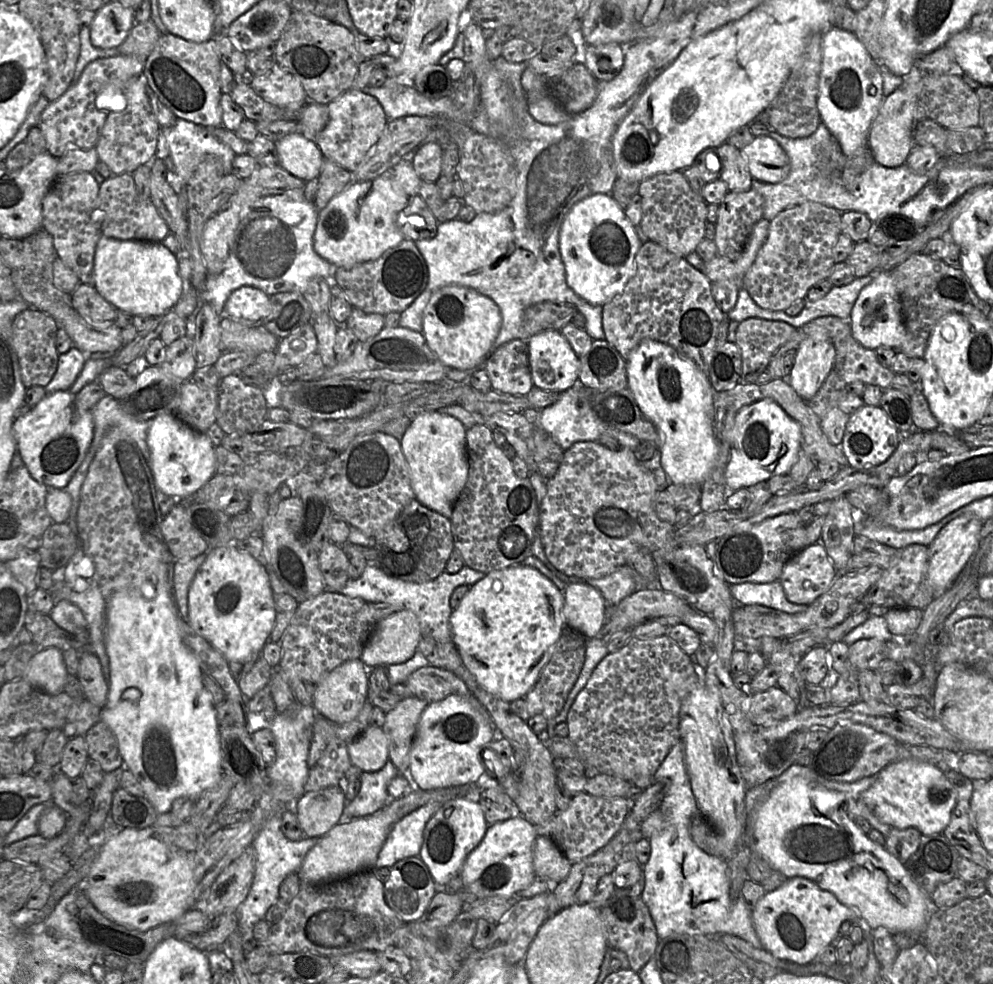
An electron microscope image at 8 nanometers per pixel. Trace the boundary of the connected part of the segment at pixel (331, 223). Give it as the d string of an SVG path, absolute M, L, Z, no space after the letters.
M391 170L372 180L353 182L318 212L315 252L334 267L345 269L379 258L405 240L395 219L407 207L409 199L400 184L392 179Z

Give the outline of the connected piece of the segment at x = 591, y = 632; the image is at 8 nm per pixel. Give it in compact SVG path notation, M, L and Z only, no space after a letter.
M569 583L564 592L565 627L580 632L587 639L598 637L606 623L606 607L597 588L587 583Z

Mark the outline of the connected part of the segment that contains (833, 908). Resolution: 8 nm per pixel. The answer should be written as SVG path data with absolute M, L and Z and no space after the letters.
M802 876L788 878L779 888L766 892L752 911L754 928L762 947L777 958L801 964L814 960L820 951L831 944L841 924L854 916L854 910L840 902L833 893L820 888L813 880Z

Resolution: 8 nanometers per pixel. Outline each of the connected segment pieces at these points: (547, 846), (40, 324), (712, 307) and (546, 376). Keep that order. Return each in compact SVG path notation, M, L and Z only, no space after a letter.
M538 835L533 846L533 866L539 878L558 884L568 877L573 864L552 838Z
M36 308L18 313L12 323L13 345L18 357L21 380L28 389L32 386L46 387L58 368L59 353L56 334L59 327L55 319Z
M648 241L641 245L635 257L635 274L628 281L623 291L614 297L611 301L602 306L602 328L605 334L605 340L612 345L624 360L630 353L644 340L655 340L667 344L677 350L685 357L691 359L696 366L709 376L709 367L712 361L714 349L717 344L717 332L720 323L723 321L725 314L720 310L712 296L712 282L699 270L695 269L688 263L686 258L679 257L658 243Z
M559 331L539 333L526 342L535 387L560 394L580 383L580 359Z

